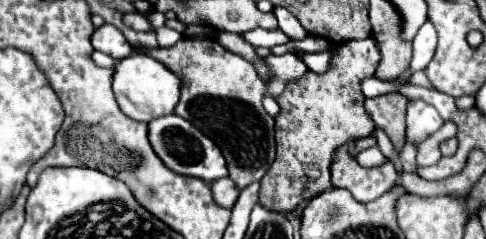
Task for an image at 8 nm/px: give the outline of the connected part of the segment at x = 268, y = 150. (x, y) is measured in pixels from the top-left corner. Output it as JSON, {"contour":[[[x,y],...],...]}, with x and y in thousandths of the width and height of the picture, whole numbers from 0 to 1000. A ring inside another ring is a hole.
{"contour":[[[377,155],[356,197],[315,205],[302,222],[335,272],[352,280],[352,297],[368,314],[372,423],[360,448],[360,481],[397,515],[451,607],[471,690],[471,741],[488,766],[488,782],[500,791],[533,757],[566,674],[562,490],[541,456],[537,414],[541,397],[570,406],[582,389],[582,297],[603,297],[607,331],[619,322],[619,305],[628,305],[632,280],[603,222],[586,222],[578,238],[553,230],[545,238],[545,255],[566,322],[553,356],[545,356],[512,255],[471,222],[438,155]]]}

